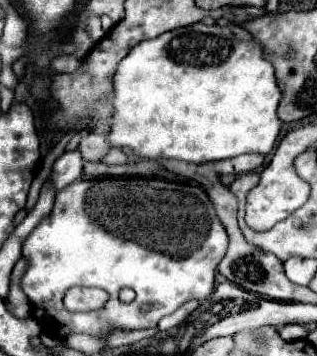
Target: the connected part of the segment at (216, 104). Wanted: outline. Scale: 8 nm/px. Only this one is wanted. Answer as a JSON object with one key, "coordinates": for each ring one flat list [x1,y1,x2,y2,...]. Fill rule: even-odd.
{"coordinates":[[191,24,185,28,177,28,171,32,165,32,157,38,151,40,143,40,139,42,135,48,129,50,129,54,117,64,117,70,113,74,113,124,111,130,107,134,107,142,111,146,127,146,131,148,137,156,141,158,165,158,165,160,183,160,183,162,217,162,217,160,227,160,227,158,235,158,239,154,247,154,247,152,259,152,259,154,269,154,271,148,275,146,275,140,279,136,279,128,281,122,277,118,277,106,279,106,279,90,275,86,275,72,271,70,271,64,263,58,263,50,259,50,259,44,255,40,237,40,237,36,231,32,231,28,227,26,207,26,207,24]]}

